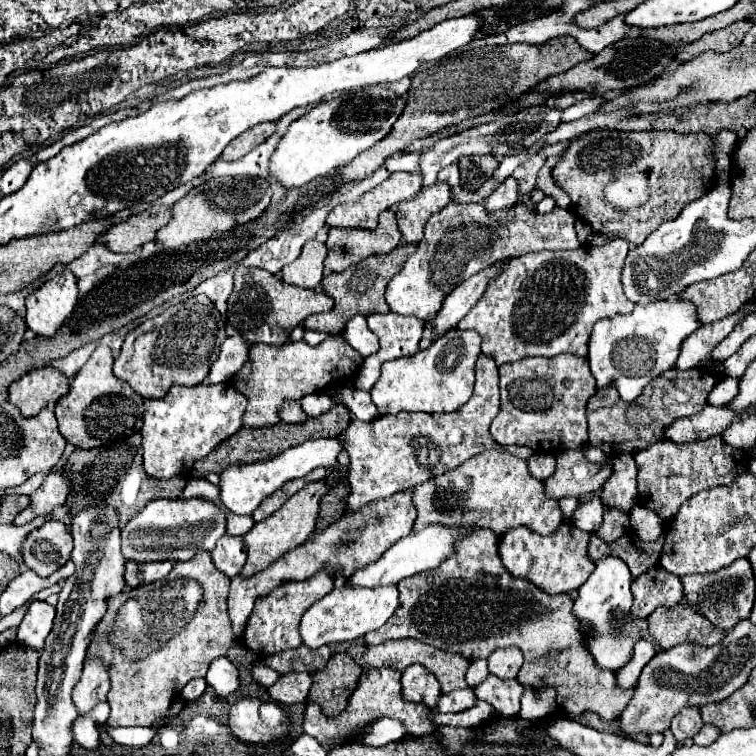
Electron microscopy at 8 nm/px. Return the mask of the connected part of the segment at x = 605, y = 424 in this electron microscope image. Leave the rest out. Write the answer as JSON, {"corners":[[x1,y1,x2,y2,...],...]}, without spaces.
{"corners":[[670,369,652,379,642,395,634,403,622,403,618,399,618,391,614,387,598,389,596,395,586,405,586,417,588,417,588,443,594,447,600,447,614,459,614,455,634,455,646,447,650,447,656,441,664,439,664,433,654,433,654,429,666,431,676,419,698,415,708,405,708,393,712,387,720,381,718,375,710,375,708,369,690,369,690,371,678,371]]}

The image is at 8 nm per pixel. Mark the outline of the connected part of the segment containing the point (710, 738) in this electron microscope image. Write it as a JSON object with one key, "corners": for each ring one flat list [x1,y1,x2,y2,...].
{"corners":[[706,723,706,725,694,735,694,743,696,743,696,745,710,745,710,743,716,741,718,735,720,735,720,731,718,731,714,725]]}

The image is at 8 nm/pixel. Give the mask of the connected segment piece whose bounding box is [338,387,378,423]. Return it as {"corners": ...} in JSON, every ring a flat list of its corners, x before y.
{"corners":[[344,387,338,395,342,397,342,405,346,405,356,419,360,419,364,423,370,423,372,419,378,417,378,411,376,411,376,407,372,403,370,393,358,391,358,389,356,391,350,391,350,389]]}

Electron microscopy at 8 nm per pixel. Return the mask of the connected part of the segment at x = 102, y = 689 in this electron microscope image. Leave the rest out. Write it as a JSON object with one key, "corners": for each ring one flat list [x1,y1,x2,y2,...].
{"corners":[[86,657,82,677,72,693,78,713,88,715,98,703,106,701,108,689,110,689,110,681,102,661,96,657]]}

